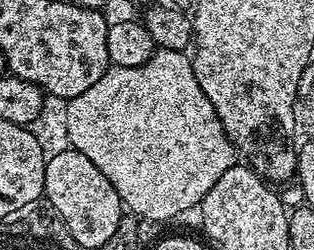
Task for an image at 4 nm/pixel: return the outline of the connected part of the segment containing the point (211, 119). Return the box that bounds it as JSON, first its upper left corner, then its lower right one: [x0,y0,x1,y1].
[66,48,238,221]

